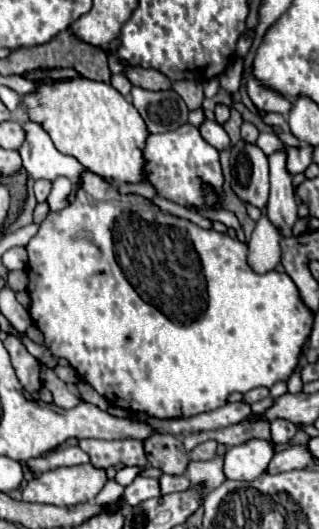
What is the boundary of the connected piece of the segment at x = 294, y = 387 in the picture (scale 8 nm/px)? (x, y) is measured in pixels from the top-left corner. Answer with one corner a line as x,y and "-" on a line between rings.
299,362
299,366
295,368
295,372
291,374
291,378
287,380
287,388
289,388
289,392
291,392
291,394
299,394
299,392
303,390
303,380
301,380
301,370
303,370
303,366
301,366
301,362

